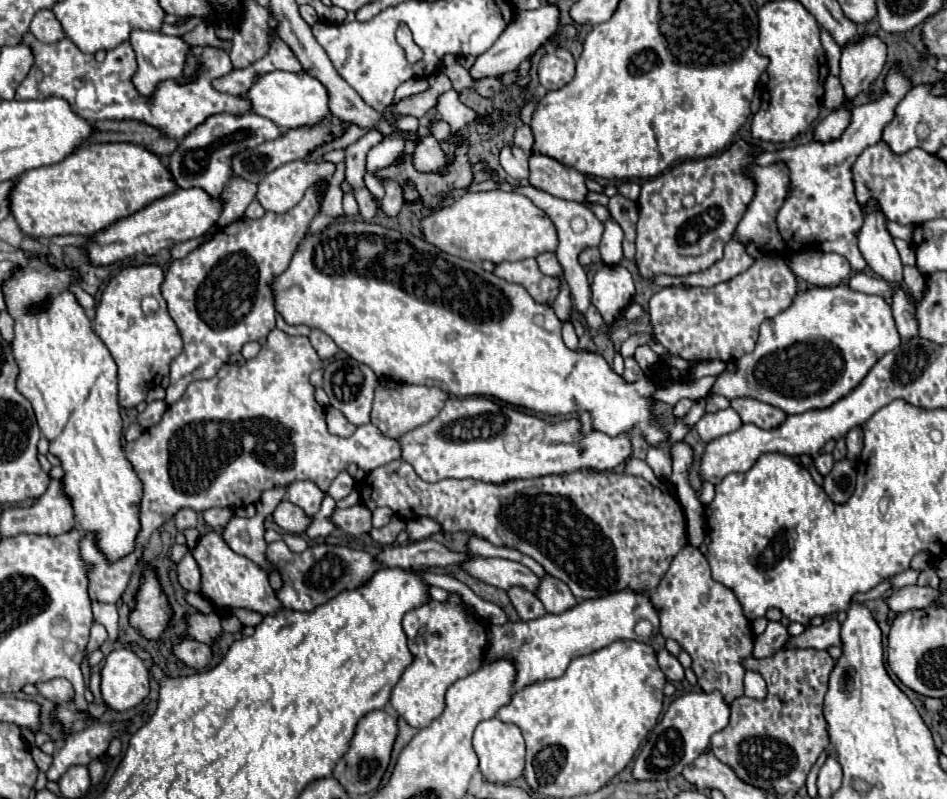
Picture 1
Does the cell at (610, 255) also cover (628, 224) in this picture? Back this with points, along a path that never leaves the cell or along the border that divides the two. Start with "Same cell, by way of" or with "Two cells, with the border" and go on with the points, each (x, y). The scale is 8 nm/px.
Two cells, with the border (611, 217), (614, 220), (616, 220), (618, 224), (620, 224), (622, 230), (624, 231), (624, 260)

